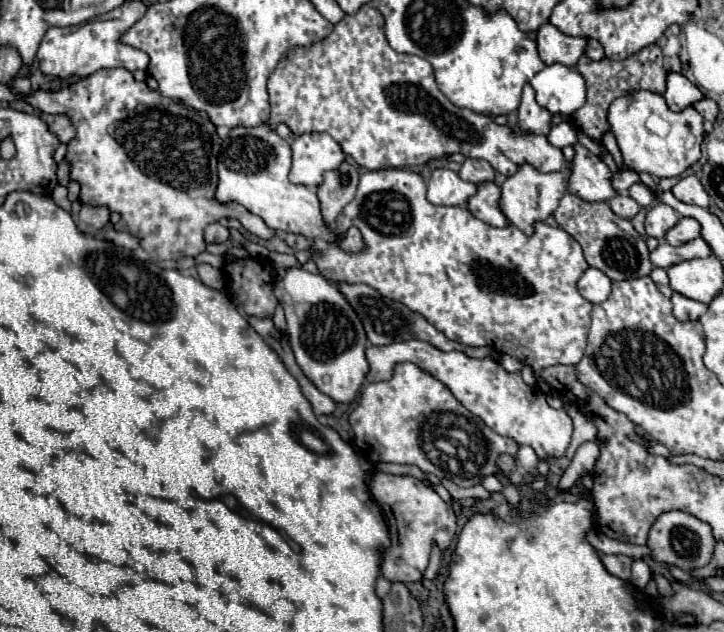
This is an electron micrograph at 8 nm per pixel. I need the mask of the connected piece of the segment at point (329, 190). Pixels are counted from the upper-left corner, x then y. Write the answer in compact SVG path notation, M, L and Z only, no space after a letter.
M348 162L324 174L324 184L316 190L316 194L320 198L322 220L326 226L334 224L342 208L354 198L356 186L358 186L358 170Z

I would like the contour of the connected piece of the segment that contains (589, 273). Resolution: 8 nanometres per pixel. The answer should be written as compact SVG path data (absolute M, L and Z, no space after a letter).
M588 268L578 280L580 294L592 304L604 302L610 296L610 286L612 286L612 280L602 270L596 270L596 268Z

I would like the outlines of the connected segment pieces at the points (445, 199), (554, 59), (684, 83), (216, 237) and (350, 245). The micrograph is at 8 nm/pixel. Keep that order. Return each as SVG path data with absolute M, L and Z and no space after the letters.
M438 168L428 180L428 200L442 206L462 206L476 194L476 184L462 180L448 168Z
M544 24L538 30L536 44L538 44L540 58L548 66L550 64L562 64L562 66L572 68L586 50L586 40L584 38L566 36L558 28L554 28L552 24Z
M670 72L668 74L668 82L666 82L666 104L670 110L674 112L680 112L688 106L692 106L694 102L702 100L702 92L698 90L698 86L694 86L684 74L676 74L676 72Z
M218 222L204 228L204 240L206 240L206 244L222 244L222 242L226 242L228 238L230 238L228 228L224 228L224 226L218 224Z
M358 228L348 230L348 234L346 234L346 238L340 242L340 246L342 246L344 250L348 250L348 252L360 252L360 250L364 250L364 242L360 240Z

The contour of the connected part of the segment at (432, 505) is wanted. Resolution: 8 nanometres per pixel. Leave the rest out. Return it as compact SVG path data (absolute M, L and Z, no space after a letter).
M378 472L370 480L370 492L384 510L392 540L392 546L384 550L382 574L392 582L400 580L404 584L422 580L432 544L436 542L444 550L450 546L450 540L456 534L456 514L452 506L446 504L434 490L426 488L422 480L412 476L392 476Z

